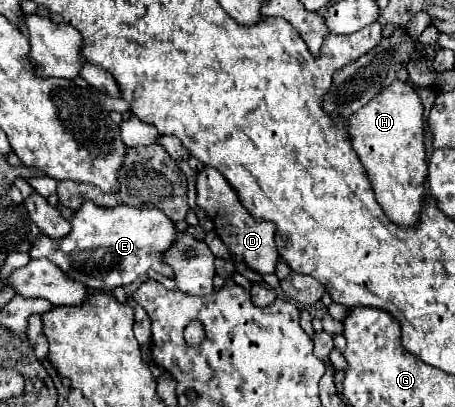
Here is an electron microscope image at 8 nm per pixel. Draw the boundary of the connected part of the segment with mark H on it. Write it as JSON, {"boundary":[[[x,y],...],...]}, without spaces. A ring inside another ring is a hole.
{"boundary":[[[400,79],[384,87],[364,109],[358,109],[348,121],[348,135],[358,153],[376,201],[396,225],[416,225],[426,185],[426,151],[424,151],[424,107],[416,89]]]}

